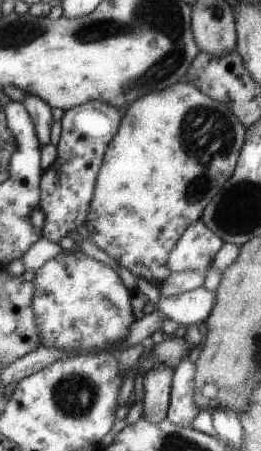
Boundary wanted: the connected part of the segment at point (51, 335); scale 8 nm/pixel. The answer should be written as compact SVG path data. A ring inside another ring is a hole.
M63 250L54 260L39 268L32 280L35 284L35 321L44 347L76 355L96 354L118 349L131 334L131 326L136 322L132 309L134 293L126 288L122 278L108 264L94 260L80 251Z

